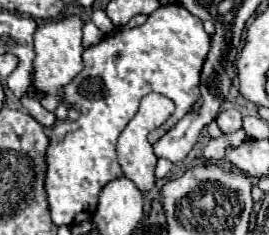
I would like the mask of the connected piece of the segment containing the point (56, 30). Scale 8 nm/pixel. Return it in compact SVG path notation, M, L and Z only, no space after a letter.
M65 17L57 21L49 21L35 33L35 61L33 61L33 89L41 95L39 103L47 111L55 111L61 103L63 89L73 81L75 75L81 73L81 27L79 17Z

